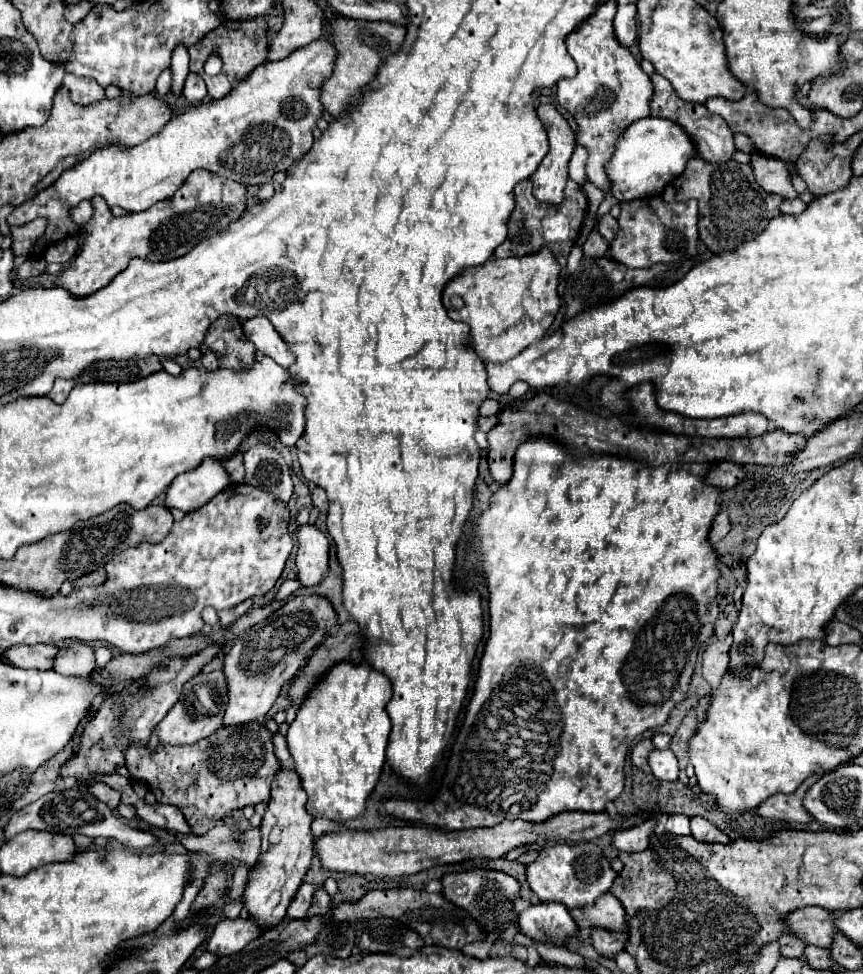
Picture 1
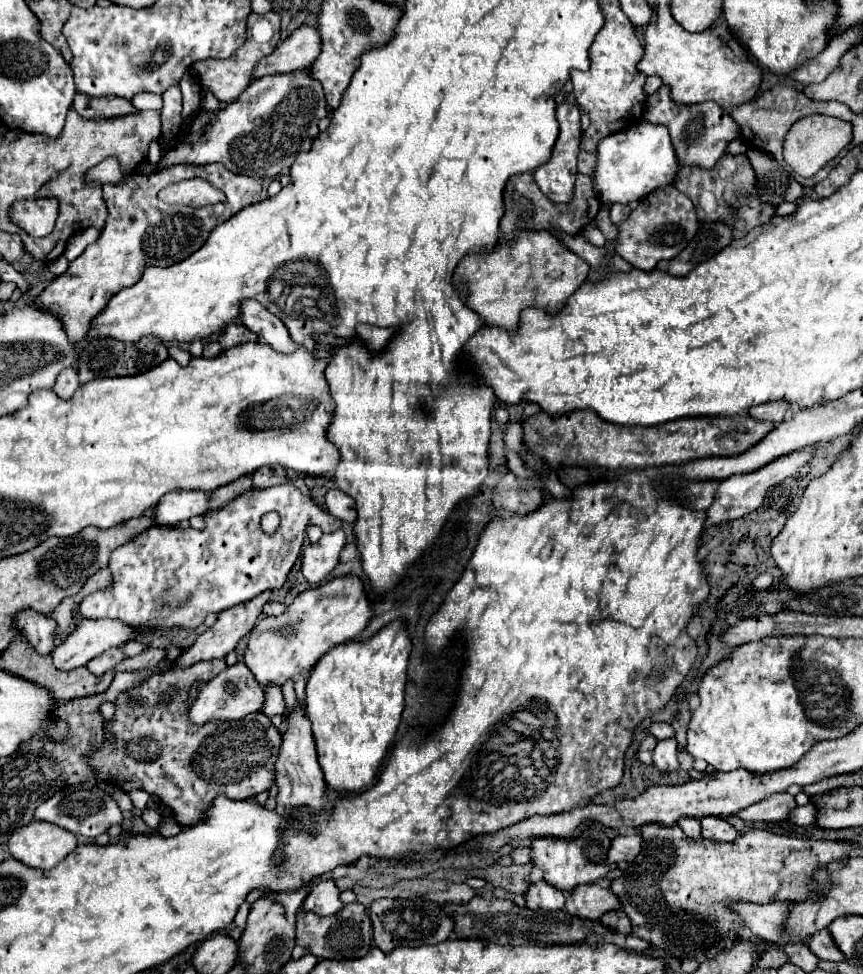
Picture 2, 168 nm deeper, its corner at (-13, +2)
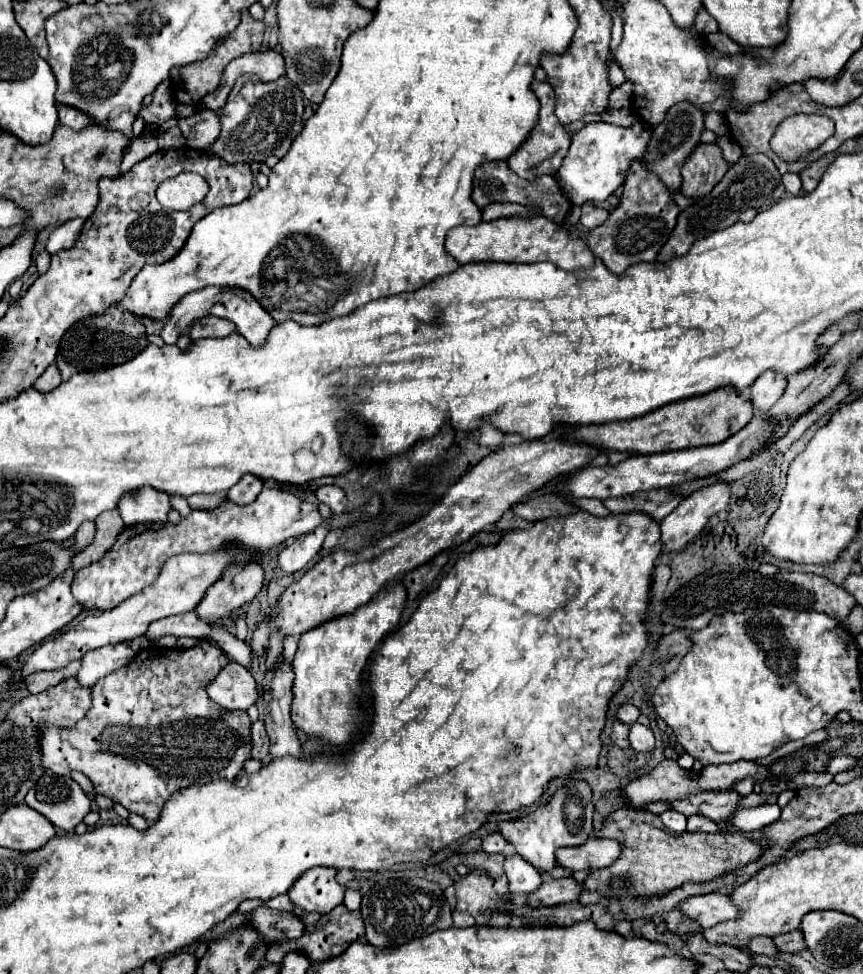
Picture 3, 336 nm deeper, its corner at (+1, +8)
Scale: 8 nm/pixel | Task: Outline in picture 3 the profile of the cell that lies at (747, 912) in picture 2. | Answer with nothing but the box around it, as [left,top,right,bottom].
[679,892,741,928]

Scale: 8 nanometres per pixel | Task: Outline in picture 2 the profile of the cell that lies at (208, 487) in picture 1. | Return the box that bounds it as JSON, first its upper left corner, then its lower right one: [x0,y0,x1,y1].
[153,492,207,526]

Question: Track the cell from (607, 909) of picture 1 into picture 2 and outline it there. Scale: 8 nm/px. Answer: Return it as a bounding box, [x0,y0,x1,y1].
[565,884,621,920]

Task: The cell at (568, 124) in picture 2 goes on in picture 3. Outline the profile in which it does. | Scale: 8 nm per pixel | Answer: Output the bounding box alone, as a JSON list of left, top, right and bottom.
[507,82,571,182]

